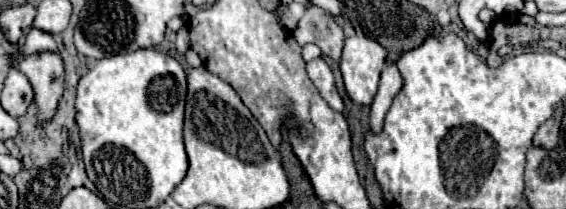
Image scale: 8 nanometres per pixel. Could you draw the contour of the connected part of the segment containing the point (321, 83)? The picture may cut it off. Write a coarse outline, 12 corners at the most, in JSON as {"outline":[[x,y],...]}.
{"outline":[[316,58],[306,72],[320,96],[338,112],[344,104],[330,66]]}

